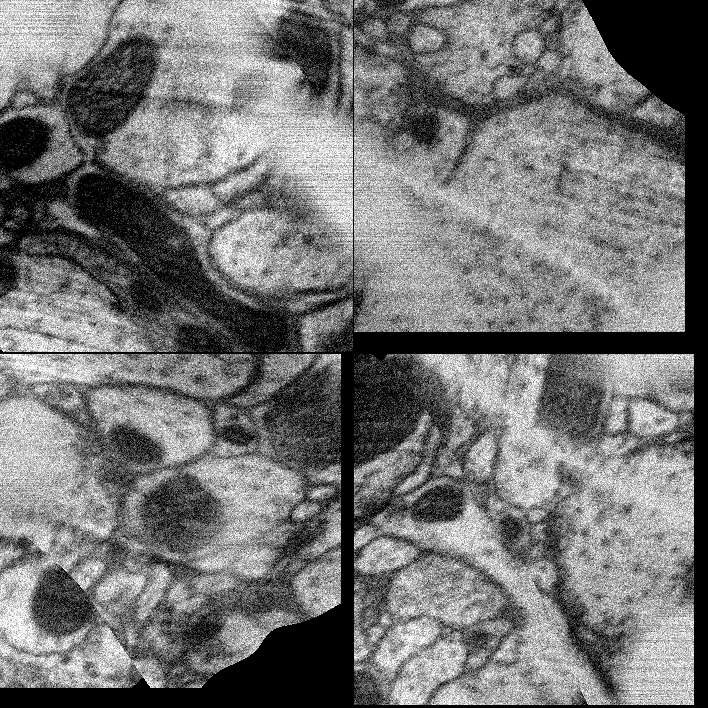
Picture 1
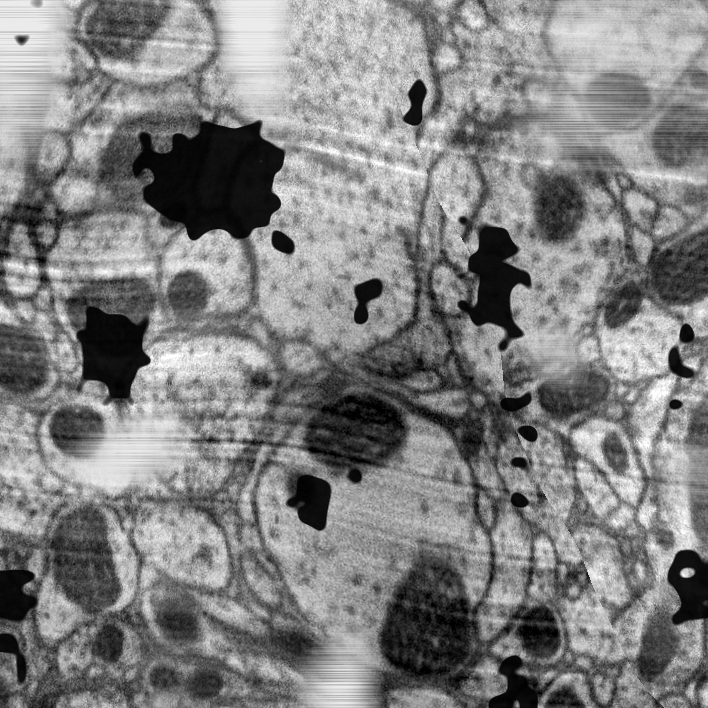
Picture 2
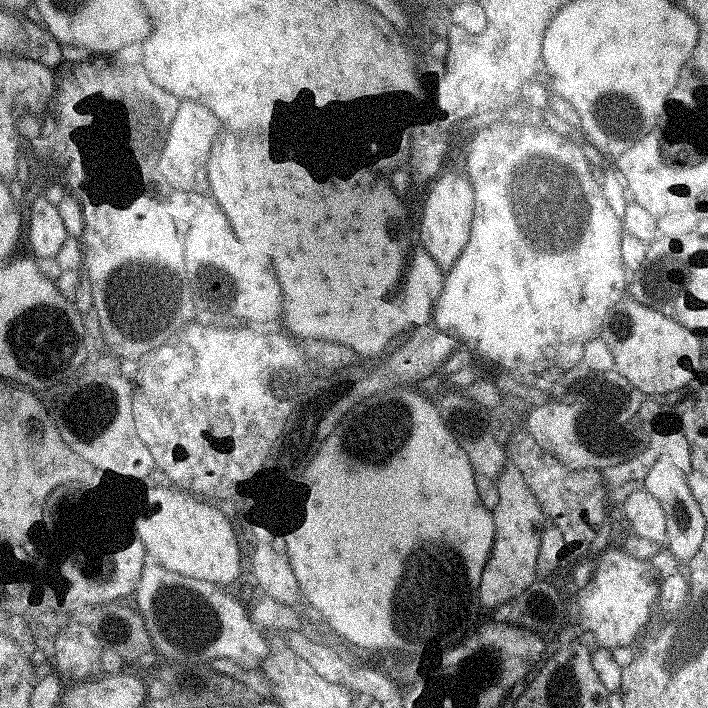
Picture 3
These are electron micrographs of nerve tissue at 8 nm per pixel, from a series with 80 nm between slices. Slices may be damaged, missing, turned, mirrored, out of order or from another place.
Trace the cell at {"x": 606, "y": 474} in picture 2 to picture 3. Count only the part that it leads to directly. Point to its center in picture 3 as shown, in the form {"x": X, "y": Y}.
{"x": 686, "y": 526}

